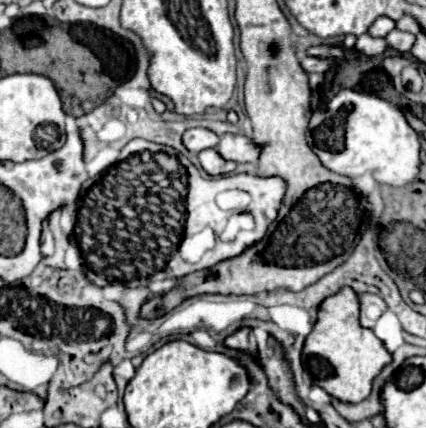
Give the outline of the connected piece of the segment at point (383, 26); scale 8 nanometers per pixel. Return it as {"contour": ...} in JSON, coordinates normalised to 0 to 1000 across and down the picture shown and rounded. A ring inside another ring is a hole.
{"contour":[[[892,37],[873,61],[869,61],[869,79],[873,84],[892,84],[892,89],[901,89],[915,70],[925,70],[930,65],[930,51],[920,47],[920,42],[911,42],[911,37]]]}

